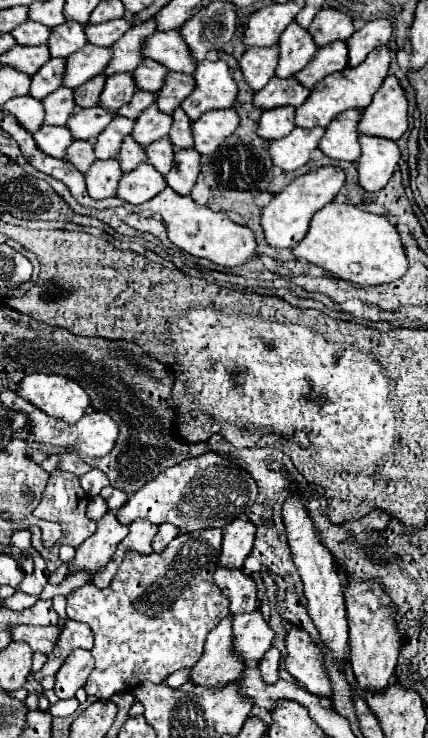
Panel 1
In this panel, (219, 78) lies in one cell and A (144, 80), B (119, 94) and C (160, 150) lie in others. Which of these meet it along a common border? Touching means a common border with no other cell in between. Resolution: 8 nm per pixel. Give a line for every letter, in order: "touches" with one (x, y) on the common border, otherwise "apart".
A: apart
B: apart
C: apart

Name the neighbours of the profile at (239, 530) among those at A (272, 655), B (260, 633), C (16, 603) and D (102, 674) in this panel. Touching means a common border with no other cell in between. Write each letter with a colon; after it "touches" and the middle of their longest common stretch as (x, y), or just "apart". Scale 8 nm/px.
A: apart
B: apart
C: apart
D: touches (220, 547)

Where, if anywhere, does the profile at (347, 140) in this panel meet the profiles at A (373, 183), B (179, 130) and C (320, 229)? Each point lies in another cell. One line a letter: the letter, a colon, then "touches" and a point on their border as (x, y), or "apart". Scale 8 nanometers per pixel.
A: touches (360, 148)
B: apart
C: apart

